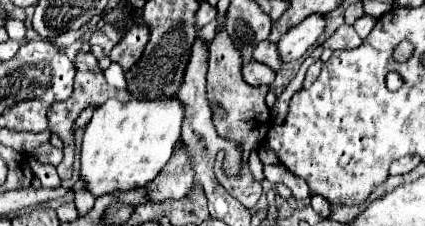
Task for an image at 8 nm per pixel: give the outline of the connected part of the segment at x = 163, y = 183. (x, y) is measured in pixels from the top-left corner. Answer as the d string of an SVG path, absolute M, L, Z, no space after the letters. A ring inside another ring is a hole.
M181 146L181 150L171 156L163 172L149 184L151 202L161 202L167 198L173 200L185 198L191 190L191 182L193 182L193 170L191 170L189 154L187 148Z

